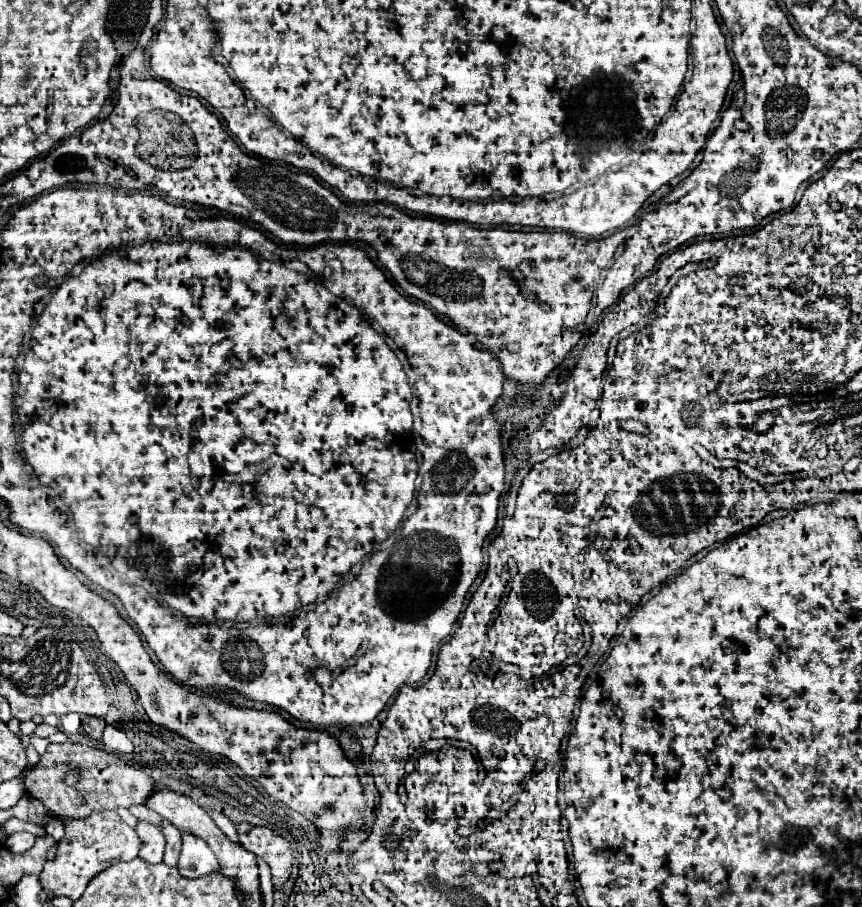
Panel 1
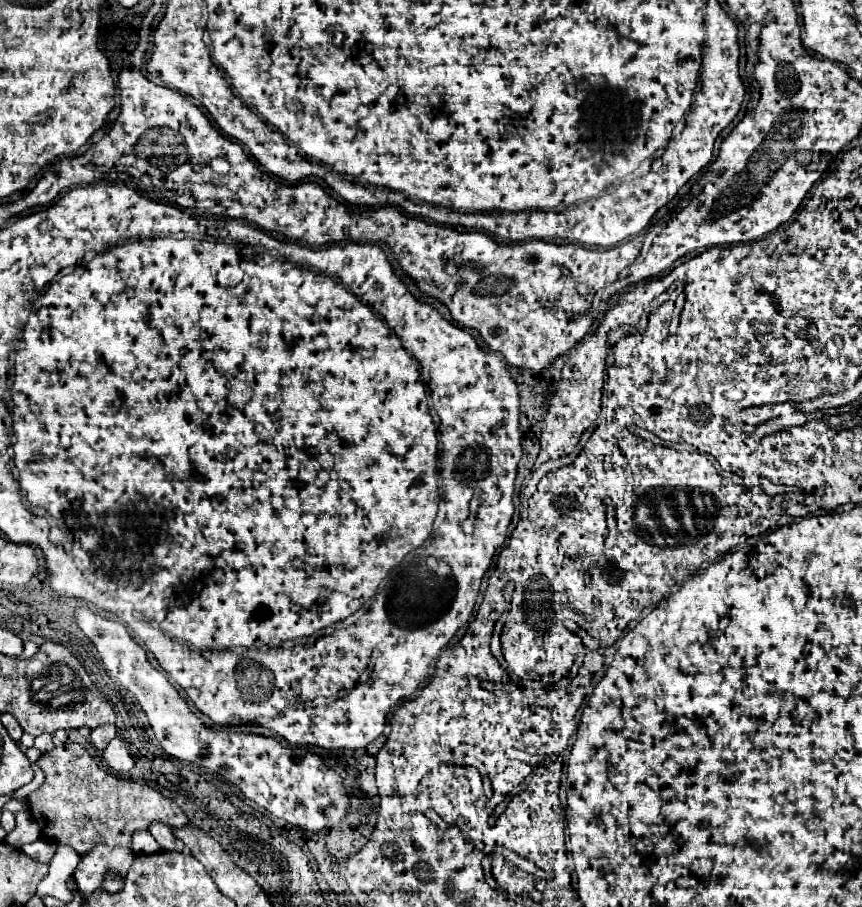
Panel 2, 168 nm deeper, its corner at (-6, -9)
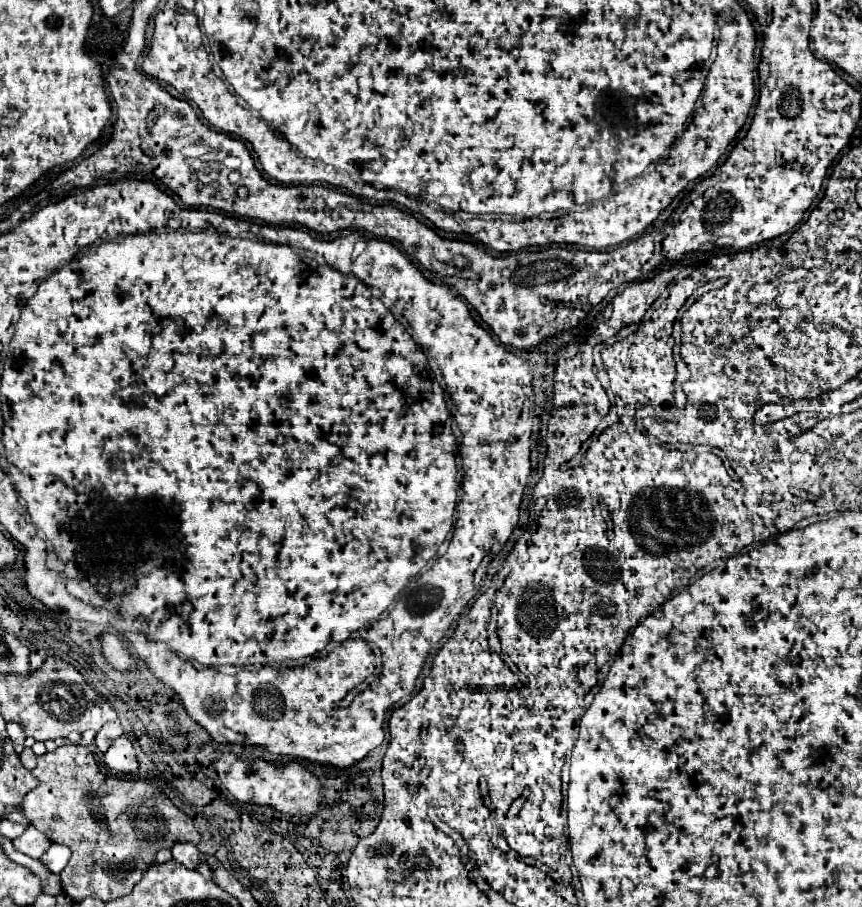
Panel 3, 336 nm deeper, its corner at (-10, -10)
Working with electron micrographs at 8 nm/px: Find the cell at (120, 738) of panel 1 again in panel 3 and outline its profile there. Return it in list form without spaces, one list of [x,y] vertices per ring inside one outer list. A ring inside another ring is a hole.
[[[121,735],[113,741],[113,745],[103,755],[103,761],[109,769],[119,773],[135,773],[137,771],[137,757],[133,743],[127,739],[127,735]]]

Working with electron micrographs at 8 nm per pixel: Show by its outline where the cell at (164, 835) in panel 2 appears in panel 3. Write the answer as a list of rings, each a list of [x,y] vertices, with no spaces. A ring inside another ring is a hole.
[[[177,843],[177,845],[173,845],[171,853],[187,869],[197,869],[197,865],[199,865],[199,851],[197,851],[195,845],[191,845],[191,843]]]

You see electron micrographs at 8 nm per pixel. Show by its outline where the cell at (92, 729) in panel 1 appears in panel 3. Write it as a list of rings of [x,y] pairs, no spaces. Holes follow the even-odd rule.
[[[119,721],[105,723],[105,725],[99,729],[99,733],[95,735],[95,745],[97,745],[97,749],[99,749],[101,753],[105,753],[105,751],[109,749],[109,745],[113,743],[113,739],[117,739],[121,733],[123,733],[123,729],[121,729],[121,723],[119,723]]]

